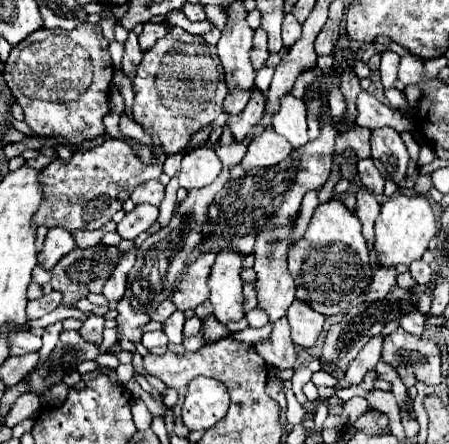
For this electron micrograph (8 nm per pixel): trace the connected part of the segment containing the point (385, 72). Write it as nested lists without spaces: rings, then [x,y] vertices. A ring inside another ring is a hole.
[[[383,51],[381,53],[381,65],[379,65],[379,71],[381,71],[381,83],[385,89],[393,87],[393,83],[397,81],[397,63],[399,63],[399,55],[393,53],[393,51]]]

